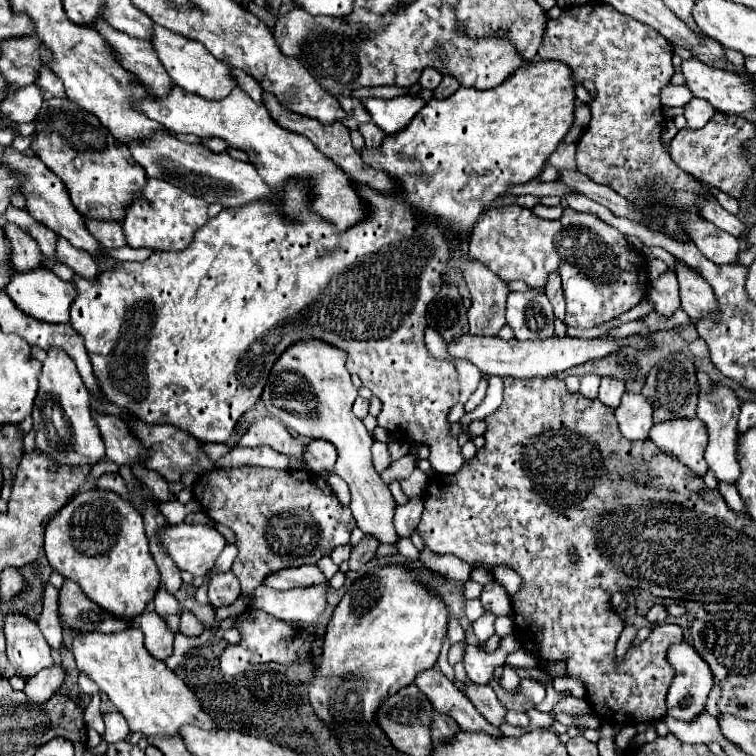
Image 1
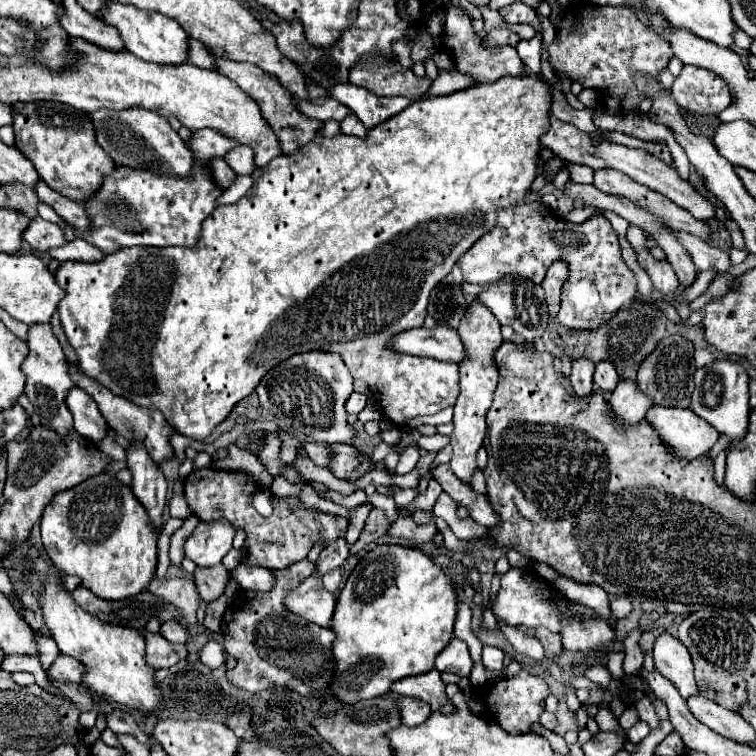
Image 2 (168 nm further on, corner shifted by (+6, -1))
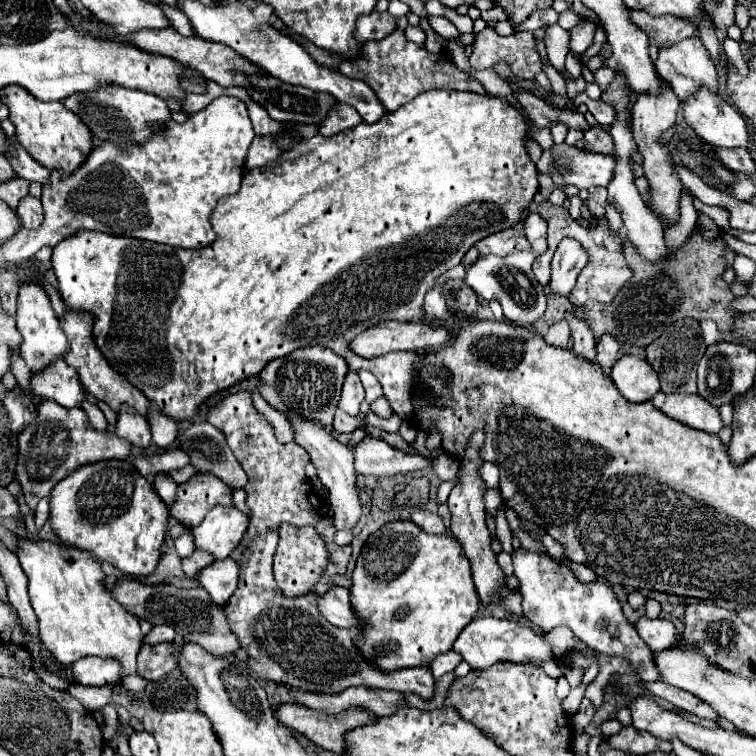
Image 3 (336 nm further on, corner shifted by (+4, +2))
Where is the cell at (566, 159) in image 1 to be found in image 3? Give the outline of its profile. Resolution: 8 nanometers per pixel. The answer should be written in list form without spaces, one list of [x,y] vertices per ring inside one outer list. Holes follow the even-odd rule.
[[[591,188],[587,198],[587,210],[597,222],[605,218],[605,206],[607,206],[607,188]]]

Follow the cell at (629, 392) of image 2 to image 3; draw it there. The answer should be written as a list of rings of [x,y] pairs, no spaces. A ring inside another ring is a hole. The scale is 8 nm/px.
[[[623,354],[611,368],[611,378],[629,402],[647,402],[659,390],[657,372],[637,354]]]

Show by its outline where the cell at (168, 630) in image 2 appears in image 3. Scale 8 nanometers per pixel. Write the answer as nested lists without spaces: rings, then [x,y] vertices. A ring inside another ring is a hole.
[[[153,626],[149,634],[143,636],[143,644],[161,644],[171,640],[175,640],[175,634],[173,634],[173,628],[169,626]]]

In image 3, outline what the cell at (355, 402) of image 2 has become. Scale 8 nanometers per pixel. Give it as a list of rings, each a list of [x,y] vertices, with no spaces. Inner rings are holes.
[[[347,372],[345,384],[341,390],[341,398],[339,398],[339,408],[351,416],[357,416],[363,398],[365,398],[365,392],[363,392],[363,384],[359,380],[359,374]]]

